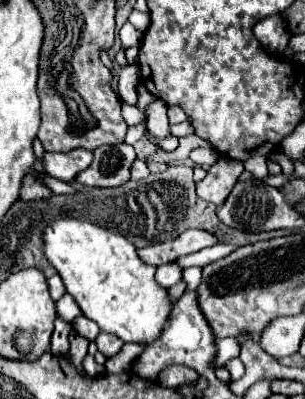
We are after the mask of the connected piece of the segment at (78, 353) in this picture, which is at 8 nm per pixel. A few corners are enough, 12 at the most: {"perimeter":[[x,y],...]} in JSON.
{"perimeter":[[69,335],[69,363],[87,377],[82,361],[88,353],[89,341]]}

